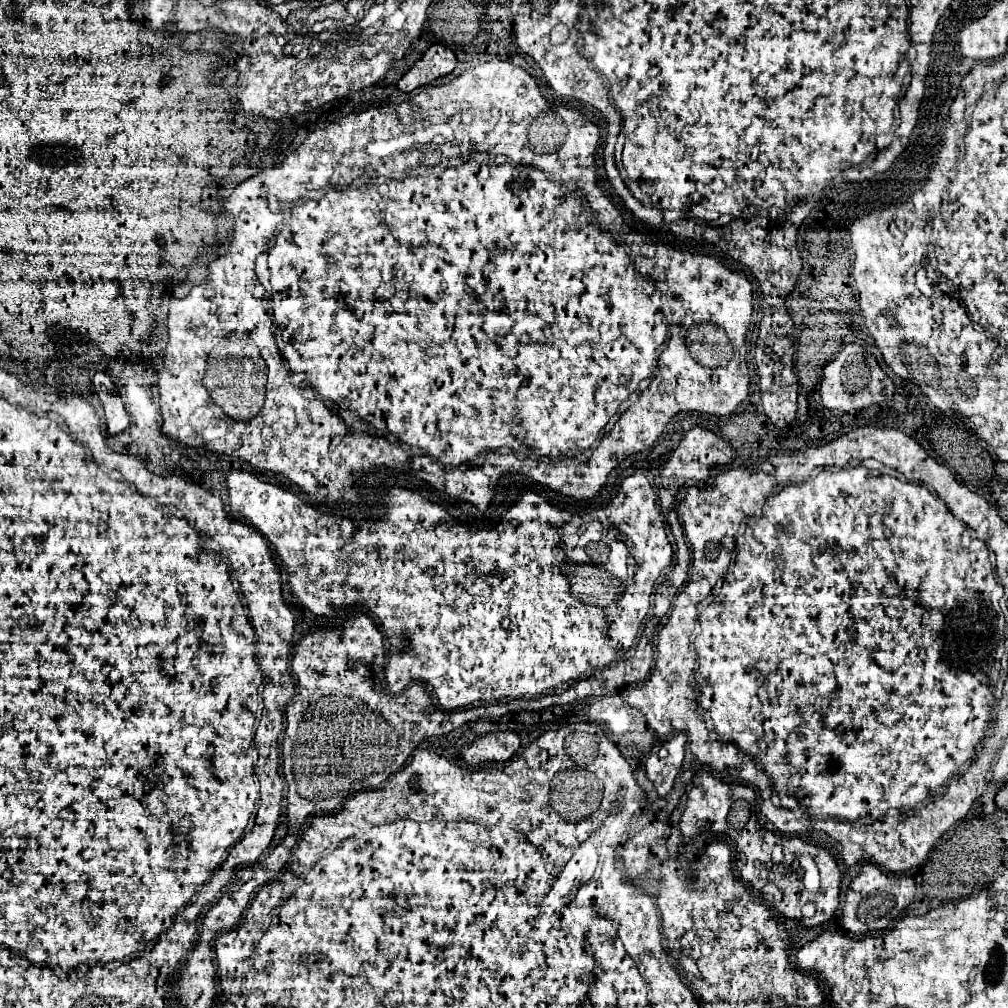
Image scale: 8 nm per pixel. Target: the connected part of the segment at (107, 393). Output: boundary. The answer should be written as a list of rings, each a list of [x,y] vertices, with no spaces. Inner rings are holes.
[[[98,371],[92,378],[96,395],[102,401],[102,407],[106,411],[106,427],[110,435],[118,435],[124,429],[130,427],[130,415],[118,395],[118,389],[110,381],[110,377],[104,371]]]

